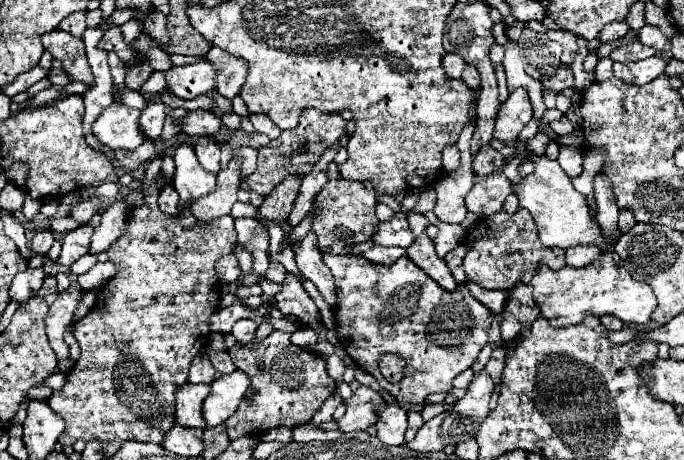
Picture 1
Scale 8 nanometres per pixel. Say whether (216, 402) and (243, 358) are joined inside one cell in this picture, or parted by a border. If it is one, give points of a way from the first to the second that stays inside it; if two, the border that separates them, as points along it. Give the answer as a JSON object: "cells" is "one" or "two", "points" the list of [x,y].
{"cells":"two","points":[[223,424],[234,414],[238,404],[243,400],[245,393],[250,387],[249,376],[237,369]]}

